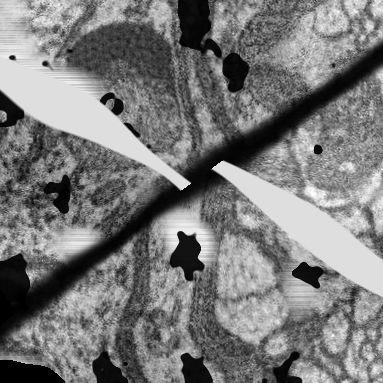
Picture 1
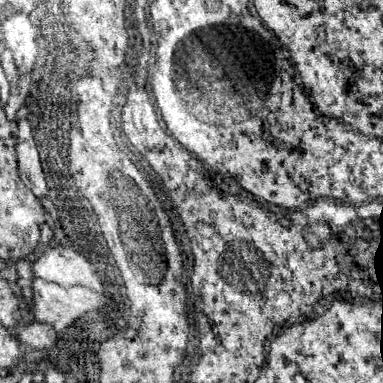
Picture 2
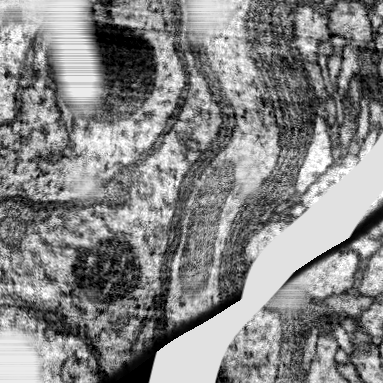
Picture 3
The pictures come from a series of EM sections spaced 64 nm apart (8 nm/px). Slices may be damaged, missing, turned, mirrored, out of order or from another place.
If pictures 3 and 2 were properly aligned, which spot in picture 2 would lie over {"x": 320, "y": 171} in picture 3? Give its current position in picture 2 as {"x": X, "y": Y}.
{"x": 24, "y": 177}

